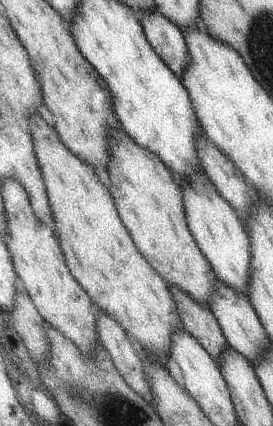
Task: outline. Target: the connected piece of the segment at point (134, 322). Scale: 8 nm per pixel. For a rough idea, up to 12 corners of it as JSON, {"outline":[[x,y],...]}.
{"outline":[[29,118],[71,276],[169,353],[180,318],[95,169]]}

